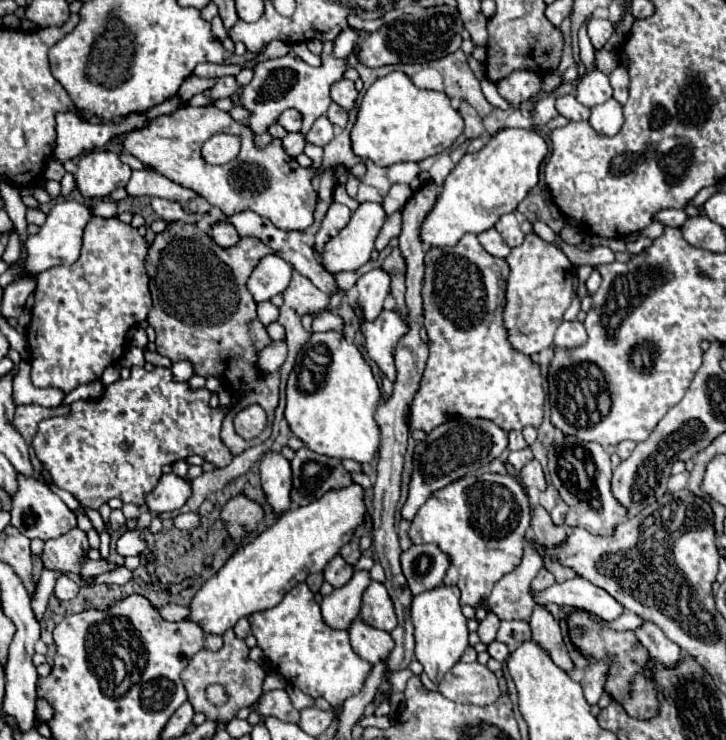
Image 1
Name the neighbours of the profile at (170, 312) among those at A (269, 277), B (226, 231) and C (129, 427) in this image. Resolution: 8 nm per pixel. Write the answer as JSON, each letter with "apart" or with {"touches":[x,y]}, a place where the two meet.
{"A":{"touches":[250,276]},"B":{"touches":[221,245]},"C":{"touches":[220,436]}}

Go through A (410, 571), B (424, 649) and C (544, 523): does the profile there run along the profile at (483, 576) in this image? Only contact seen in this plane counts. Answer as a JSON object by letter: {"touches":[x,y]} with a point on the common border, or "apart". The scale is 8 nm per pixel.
{"A":{"touches":[442,551]},"B":{"touches":[459,592]},"C":{"touches":[530,522]}}

